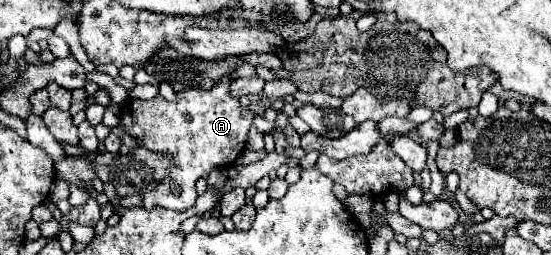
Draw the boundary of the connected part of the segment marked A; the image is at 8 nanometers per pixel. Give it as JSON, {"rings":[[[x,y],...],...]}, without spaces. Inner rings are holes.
{"rings":[[[224,78],[212,90],[190,88],[178,92],[176,102],[168,102],[162,96],[154,100],[128,100],[120,114],[120,126],[134,138],[142,142],[142,146],[154,152],[168,152],[172,156],[170,176],[160,182],[156,190],[144,194],[142,202],[146,210],[156,206],[170,210],[188,210],[194,206],[196,180],[208,174],[212,168],[234,164],[236,156],[242,154],[246,134],[252,126],[252,110],[244,108],[236,98],[230,96],[230,78]]]}

